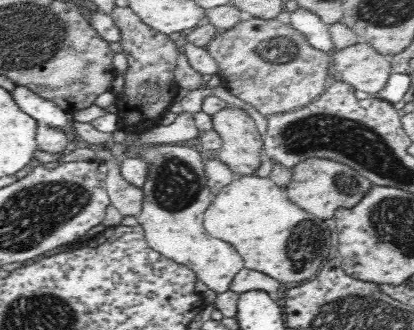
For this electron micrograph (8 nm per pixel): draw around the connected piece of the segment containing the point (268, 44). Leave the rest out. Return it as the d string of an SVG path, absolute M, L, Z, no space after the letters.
M252 17L250 20L238 22L227 31L219 31L208 42L205 49L219 64L219 76L224 88L234 96L256 108L260 114L278 114L299 109L320 96L326 88L326 81L333 72L331 53L320 51L306 40L306 37L291 24L282 24L277 19L259 19Z

